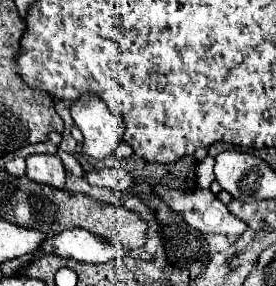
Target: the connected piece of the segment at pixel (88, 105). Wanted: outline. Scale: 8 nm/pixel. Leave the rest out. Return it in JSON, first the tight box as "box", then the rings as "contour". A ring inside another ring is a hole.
{"box":[71,93,123,159],"contour":[[[83,93],[71,107],[71,115],[83,131],[83,153],[105,159],[123,141],[123,119],[111,113],[95,93]]]}

